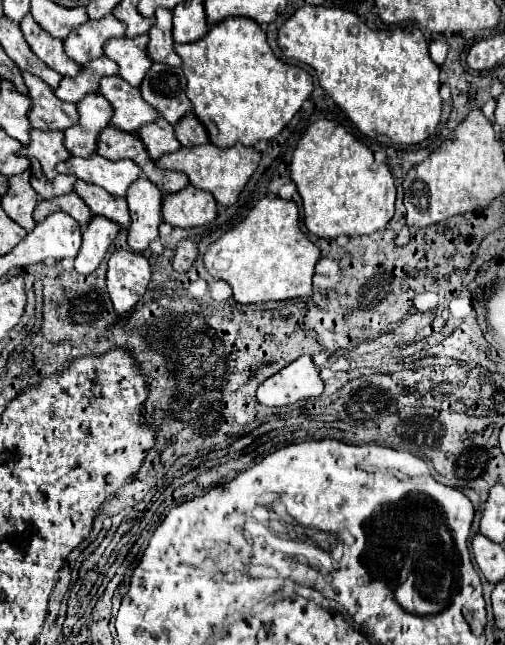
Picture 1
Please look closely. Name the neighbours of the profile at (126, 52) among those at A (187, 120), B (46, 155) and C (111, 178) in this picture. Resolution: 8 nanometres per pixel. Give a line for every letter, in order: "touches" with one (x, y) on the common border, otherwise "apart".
A: apart
B: apart
C: apart

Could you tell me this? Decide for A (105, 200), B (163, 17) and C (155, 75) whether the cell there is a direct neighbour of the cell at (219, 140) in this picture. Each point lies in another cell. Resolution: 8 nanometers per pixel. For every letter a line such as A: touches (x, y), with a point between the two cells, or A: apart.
A: apart
B: touches (177, 55)
C: touches (185, 88)

